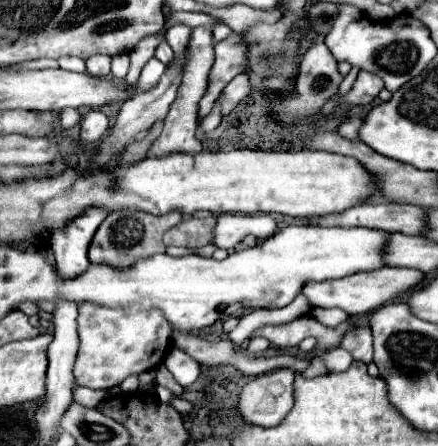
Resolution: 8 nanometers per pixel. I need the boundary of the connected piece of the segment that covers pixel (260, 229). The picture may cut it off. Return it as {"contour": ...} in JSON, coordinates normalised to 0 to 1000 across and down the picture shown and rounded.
{"contour":[[[500,482],[486,518],[486,549],[505,558],[532,558],[564,527],[610,536],[632,518],[632,500],[619,482]]]}

